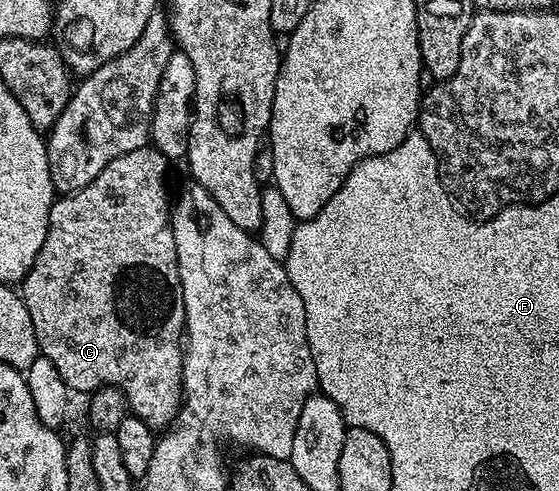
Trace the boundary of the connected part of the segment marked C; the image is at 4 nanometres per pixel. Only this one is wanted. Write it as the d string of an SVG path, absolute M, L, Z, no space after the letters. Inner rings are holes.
M148 144L133 152L125 152L125 156L117 156L113 164L105 164L105 168L101 168L101 176L85 184L85 188L81 188L76 194L56 197L49 212L49 228L45 236L45 244L41 244L41 252L37 252L37 260L33 260L33 268L29 268L21 283L23 303L25 308L29 308L29 316L33 320L33 332L37 336L40 355L53 360L53 368L61 372L61 380L65 380L68 391L90 392L102 386L117 388L125 392L128 411L134 417L145 420L145 424L153 428L170 426L179 415L179 407L183 404L183 344L187 317L177 264L177 248L171 227L173 198L172 195L167 195L167 166L169 159L160 150Z

